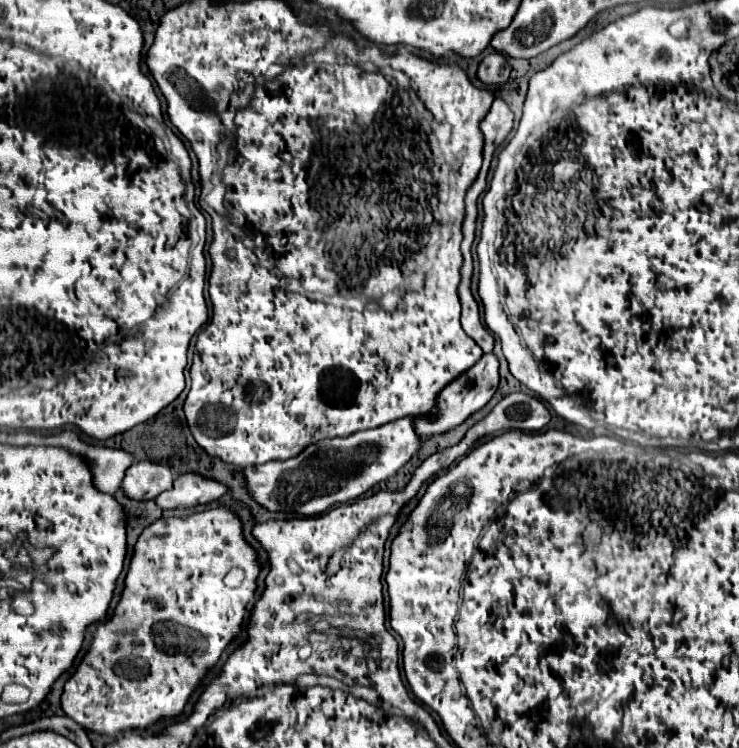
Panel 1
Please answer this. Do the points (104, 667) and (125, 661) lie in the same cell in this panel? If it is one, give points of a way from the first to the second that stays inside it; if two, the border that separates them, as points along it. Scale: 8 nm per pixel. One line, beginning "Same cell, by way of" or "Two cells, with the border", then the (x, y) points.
Same cell, by way of (114, 657)

